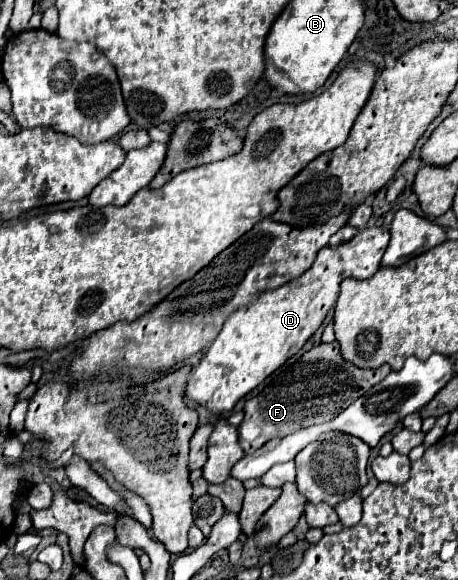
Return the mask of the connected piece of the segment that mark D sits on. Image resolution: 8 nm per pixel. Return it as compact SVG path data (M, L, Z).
M365 228L359 230L351 242L339 244L339 246L325 246L319 250L313 266L299 278L275 288L275 290L267 290L263 292L263 296L259 296L259 300L251 302L247 308L239 308L239 312L233 312L227 320L227 324L223 324L217 340L209 346L209 350L203 354L201 362L191 370L189 374L189 382L185 386L185 396L193 402L197 402L199 406L207 408L213 416L217 416L217 422L213 426L213 432L209 436L209 446L207 446L207 462L203 466L203 478L211 484L219 484L223 480L229 478L229 470L231 466L243 456L243 448L239 446L237 440L237 428L231 426L227 422L227 418L223 416L223 412L233 410L233 406L245 396L249 394L253 388L257 388L269 374L273 374L281 364L285 364L287 358L291 358L293 354L297 354L303 344L315 334L315 330L321 326L323 318L327 316L329 308L335 304L337 294L339 294L339 284L343 282L343 278L353 276L353 278L369 278L379 270L379 262L381 256L385 252L389 244L389 232L385 228Z

